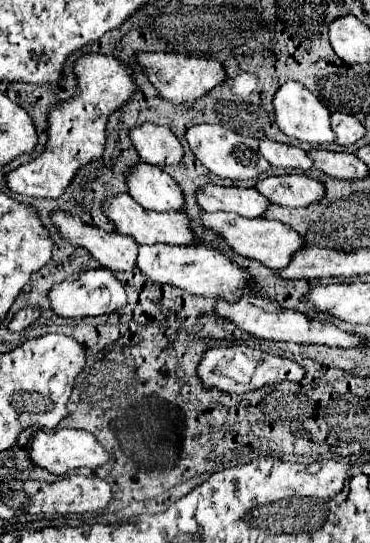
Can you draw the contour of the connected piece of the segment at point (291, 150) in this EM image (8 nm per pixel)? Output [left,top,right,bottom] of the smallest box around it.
[259,140,311,172]

